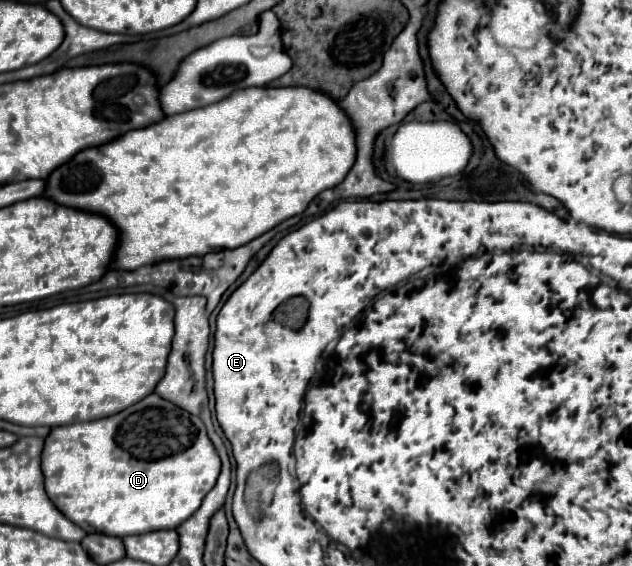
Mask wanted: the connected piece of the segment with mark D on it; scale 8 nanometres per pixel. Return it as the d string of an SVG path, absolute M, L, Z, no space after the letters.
M149 394L115 416L53 428L45 440L41 468L51 502L55 502L71 522L85 532L123 538L129 534L175 528L179 522L185 522L199 508L199 502L203 502L203 494L215 486L221 460L213 442L207 438L201 418L157 394Z

